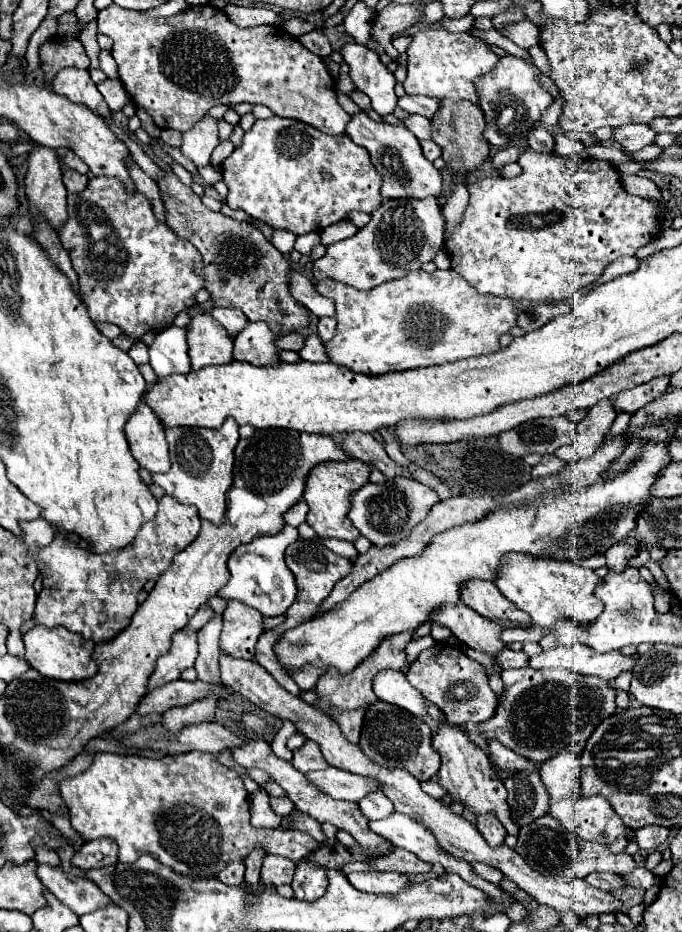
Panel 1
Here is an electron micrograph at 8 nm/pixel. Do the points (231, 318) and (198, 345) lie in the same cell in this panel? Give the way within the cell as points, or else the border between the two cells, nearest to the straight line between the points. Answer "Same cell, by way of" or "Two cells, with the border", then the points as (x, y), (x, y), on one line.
Two cells, with the border (210, 311), (211, 315), (224, 327), (224, 330), (227, 330), (227, 335), (234, 338)

